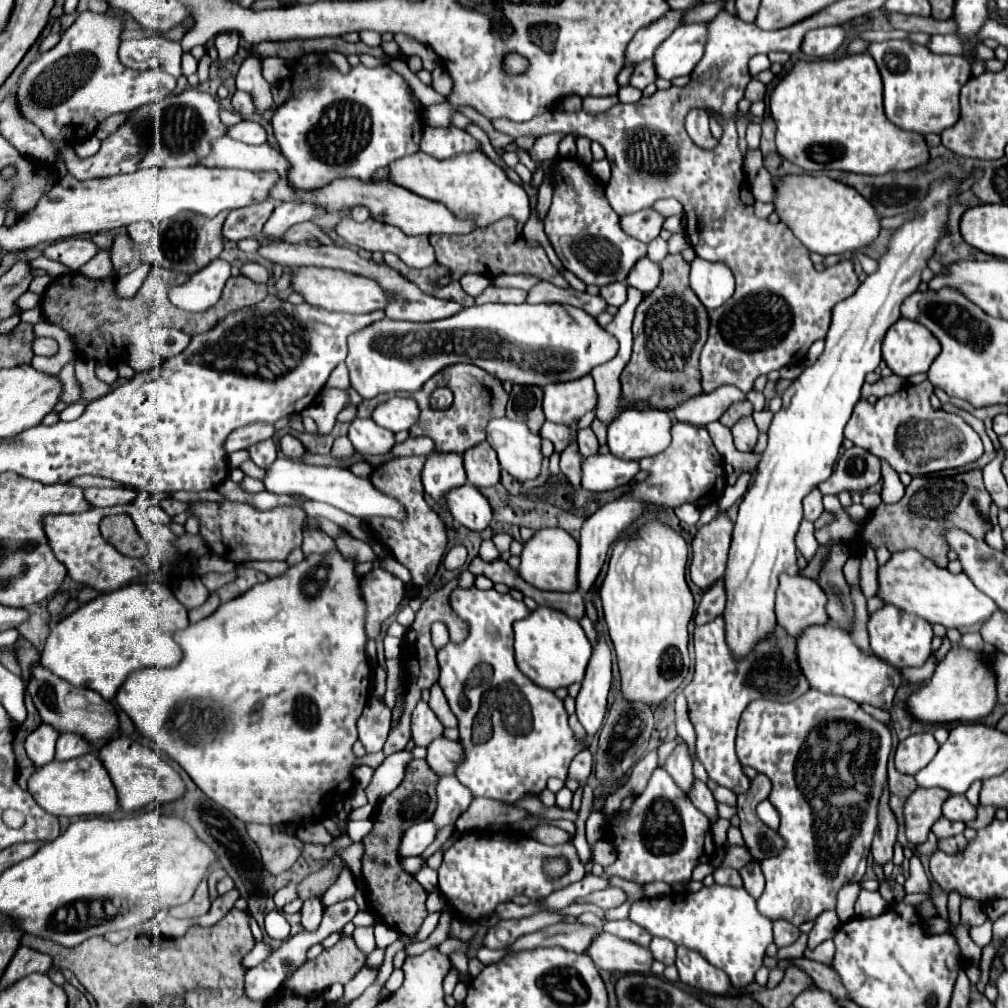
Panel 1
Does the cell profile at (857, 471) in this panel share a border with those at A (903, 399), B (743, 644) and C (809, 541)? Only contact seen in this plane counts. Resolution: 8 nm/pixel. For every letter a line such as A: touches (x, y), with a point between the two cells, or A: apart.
A: touches (868, 451)
B: touches (832, 469)
C: apart

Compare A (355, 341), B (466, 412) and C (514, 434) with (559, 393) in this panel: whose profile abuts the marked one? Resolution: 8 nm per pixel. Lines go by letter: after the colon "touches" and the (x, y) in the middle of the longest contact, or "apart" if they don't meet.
A: touches (567, 380)
B: apart
C: apart

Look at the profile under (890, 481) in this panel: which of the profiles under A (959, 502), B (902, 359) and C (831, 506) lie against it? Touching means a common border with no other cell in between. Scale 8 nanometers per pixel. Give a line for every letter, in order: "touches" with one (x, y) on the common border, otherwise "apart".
A: touches (896, 501)
B: apart
C: apart

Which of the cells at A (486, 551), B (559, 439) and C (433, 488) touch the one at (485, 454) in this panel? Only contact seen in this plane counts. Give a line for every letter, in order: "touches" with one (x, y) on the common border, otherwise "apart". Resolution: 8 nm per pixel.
A: apart
B: apart
C: touches (464, 468)

